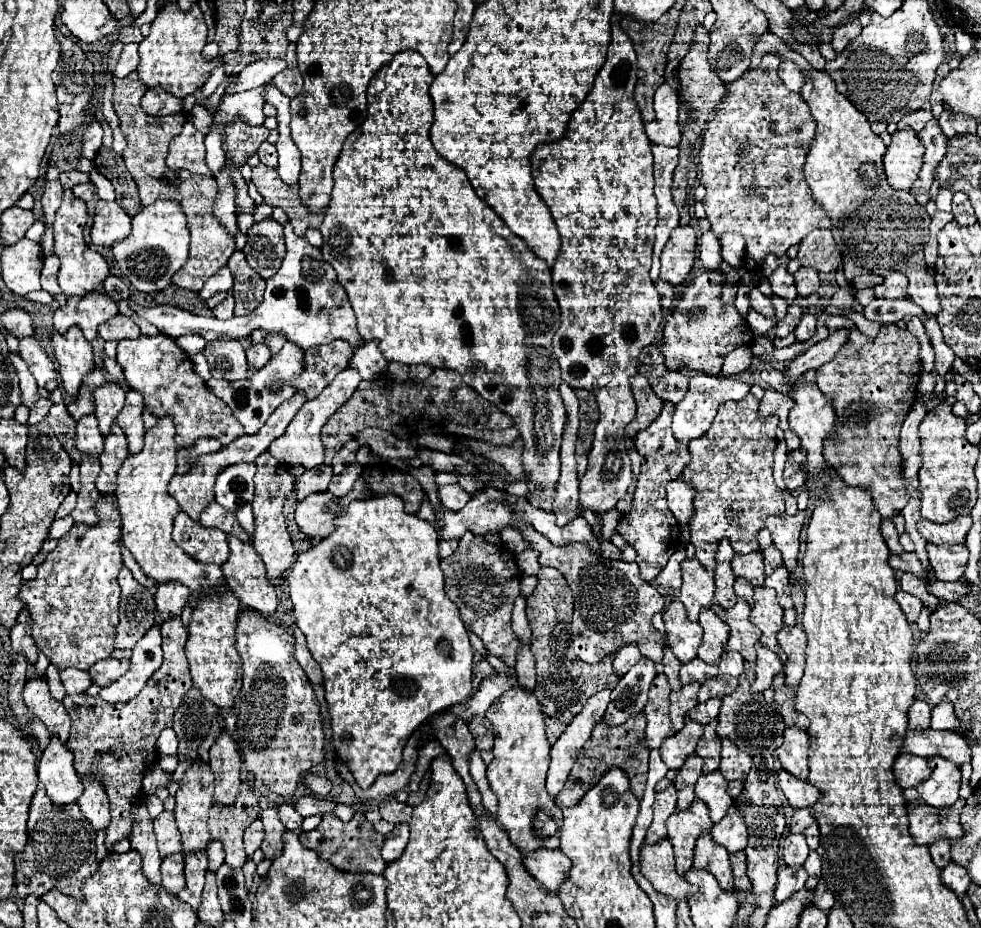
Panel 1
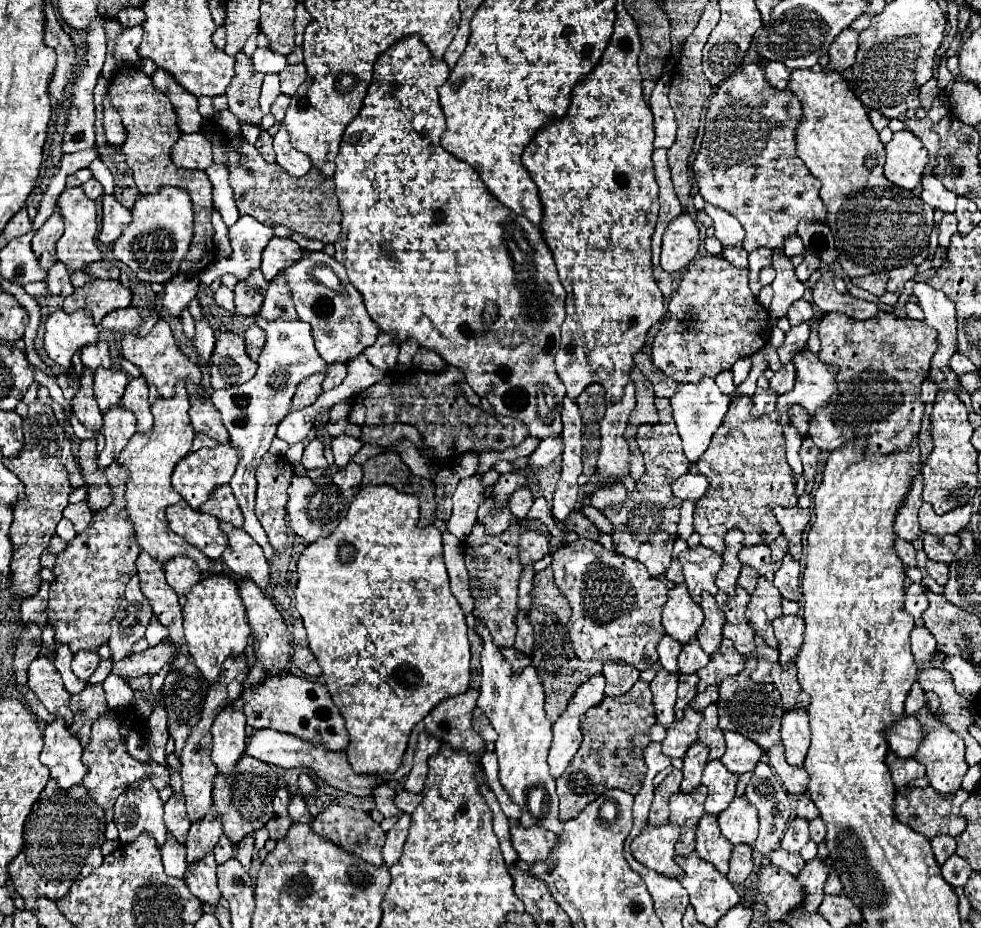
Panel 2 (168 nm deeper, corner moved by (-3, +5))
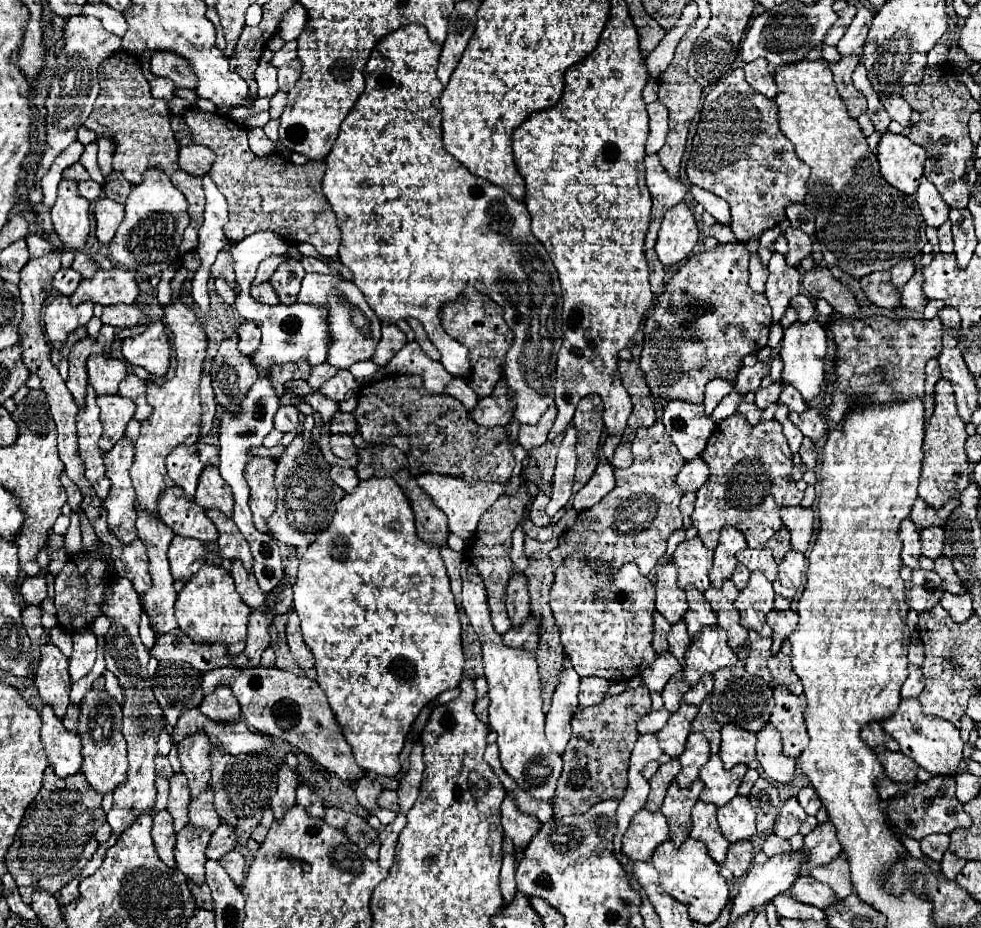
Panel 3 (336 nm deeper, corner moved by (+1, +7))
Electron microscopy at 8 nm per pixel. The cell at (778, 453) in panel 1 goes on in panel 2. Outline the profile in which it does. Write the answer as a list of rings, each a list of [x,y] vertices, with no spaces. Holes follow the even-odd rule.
[[[789,425],[783,429],[783,435],[785,435],[785,447],[787,447],[787,463],[793,471],[793,479],[799,481],[801,477],[801,459],[799,459],[799,447],[801,447],[801,441],[803,437]]]

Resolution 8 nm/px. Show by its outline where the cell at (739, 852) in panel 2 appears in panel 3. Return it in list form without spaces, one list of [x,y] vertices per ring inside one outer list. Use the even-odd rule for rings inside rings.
[[[751,841],[731,843],[729,851],[727,851],[727,859],[719,865],[719,873],[727,881],[741,879],[749,871],[749,867],[751,867],[751,859],[753,859],[753,845],[751,845]]]

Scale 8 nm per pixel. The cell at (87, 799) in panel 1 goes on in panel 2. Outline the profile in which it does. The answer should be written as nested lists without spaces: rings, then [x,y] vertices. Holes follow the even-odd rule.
[[[101,717],[93,723],[91,743],[83,749],[83,765],[87,765],[87,769],[89,769],[83,779],[83,785],[85,785],[85,789],[89,789],[89,795],[93,797],[93,801],[97,801],[97,805],[101,805],[103,811],[113,809],[115,799],[123,793],[123,787],[131,781],[151,777],[157,791],[161,791],[169,785],[169,769],[165,765],[159,765],[155,761],[141,763],[127,753],[125,743],[119,735],[119,723],[113,717]]]

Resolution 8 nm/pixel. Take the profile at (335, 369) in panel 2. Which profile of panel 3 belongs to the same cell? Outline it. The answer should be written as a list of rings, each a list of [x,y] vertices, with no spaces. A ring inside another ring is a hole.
[[[341,369],[335,377],[331,377],[327,383],[323,383],[319,391],[323,393],[323,397],[327,397],[335,403],[341,403],[341,401],[357,395],[359,385],[357,385],[357,381],[353,379],[353,375],[349,371]]]

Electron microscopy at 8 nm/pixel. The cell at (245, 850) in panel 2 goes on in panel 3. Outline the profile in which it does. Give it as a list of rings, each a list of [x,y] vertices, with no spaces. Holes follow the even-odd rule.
[[[233,849],[233,851],[225,853],[219,863],[221,863],[223,869],[229,873],[229,877],[233,879],[233,883],[235,883],[237,887],[241,887],[241,883],[243,883],[243,867],[245,867],[243,855]]]

